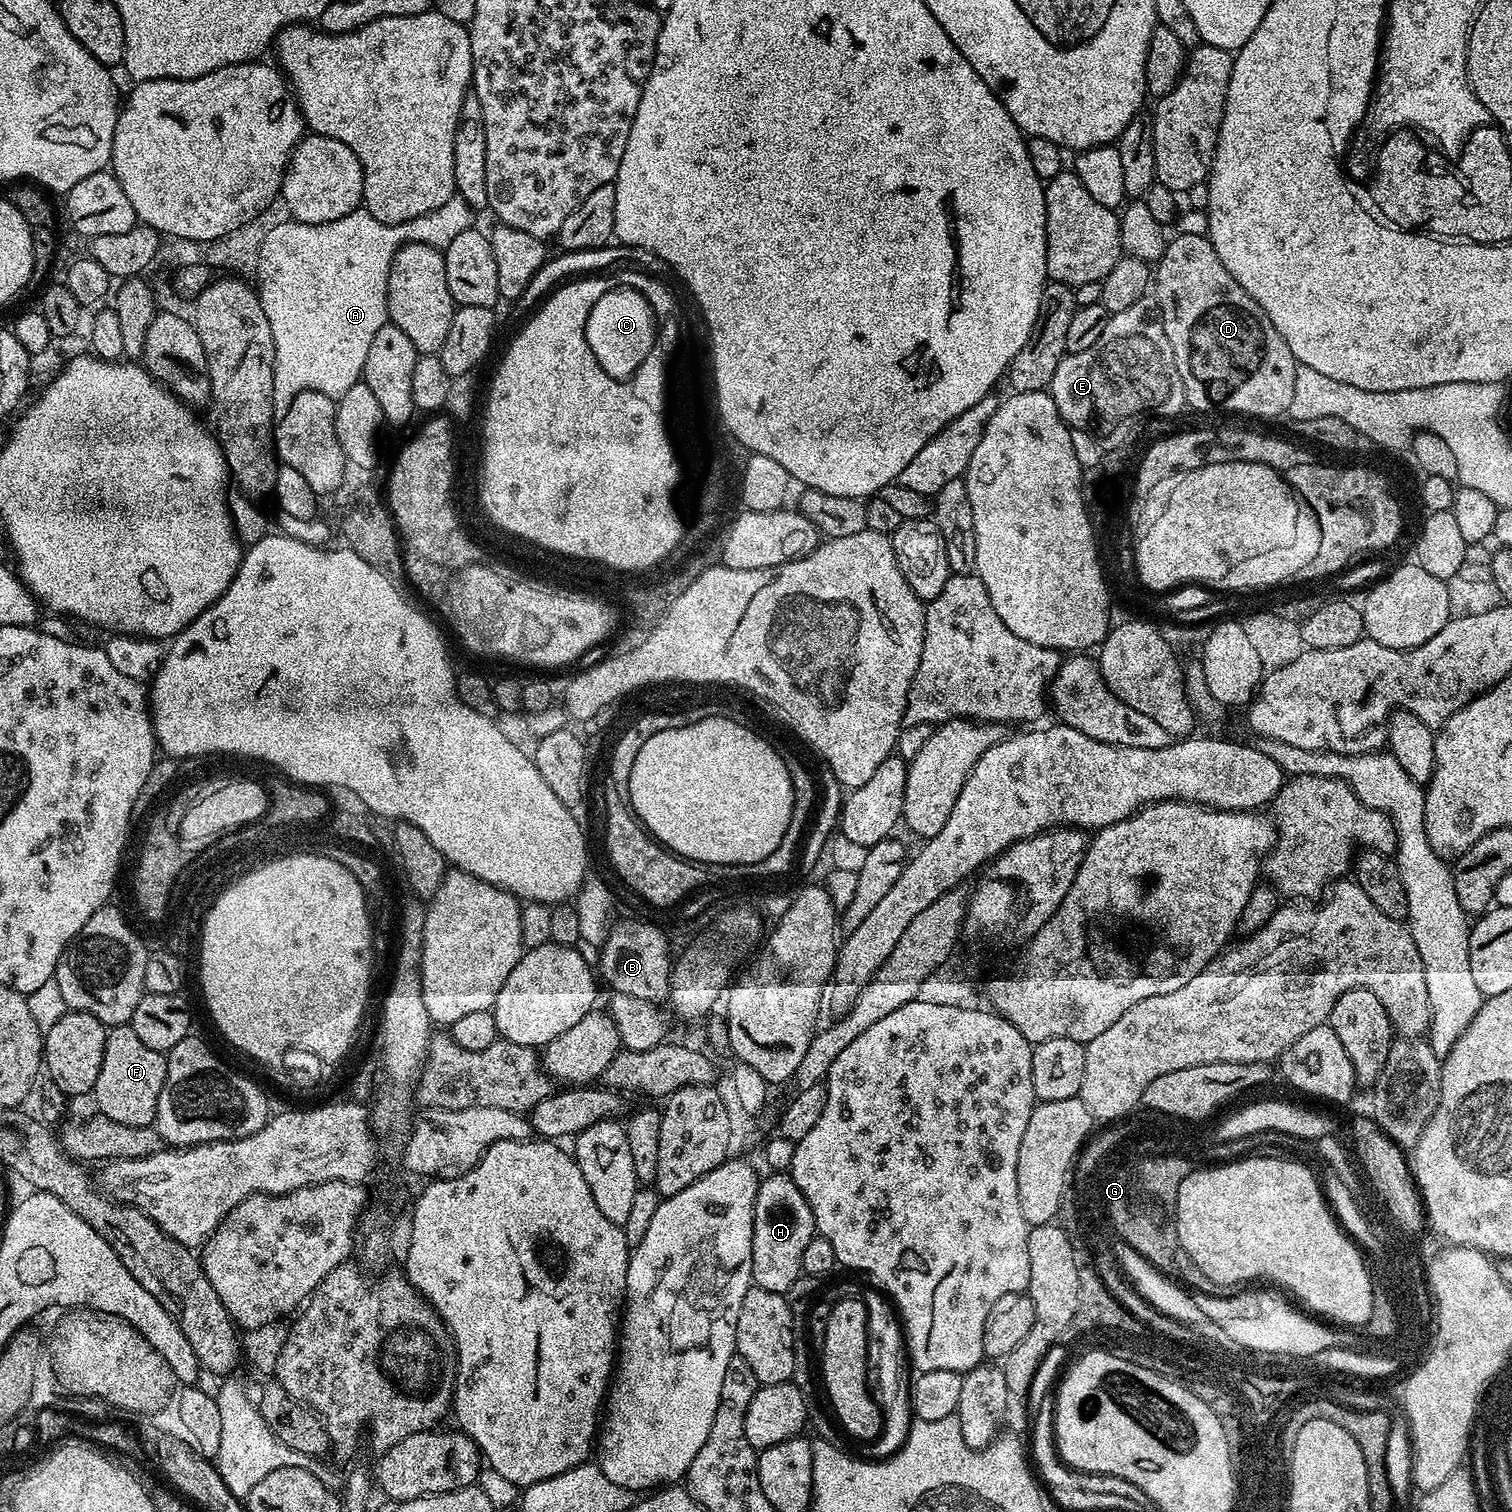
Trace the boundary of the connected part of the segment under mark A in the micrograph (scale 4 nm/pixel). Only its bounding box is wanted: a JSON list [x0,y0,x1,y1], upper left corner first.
[254,195,476,417]

